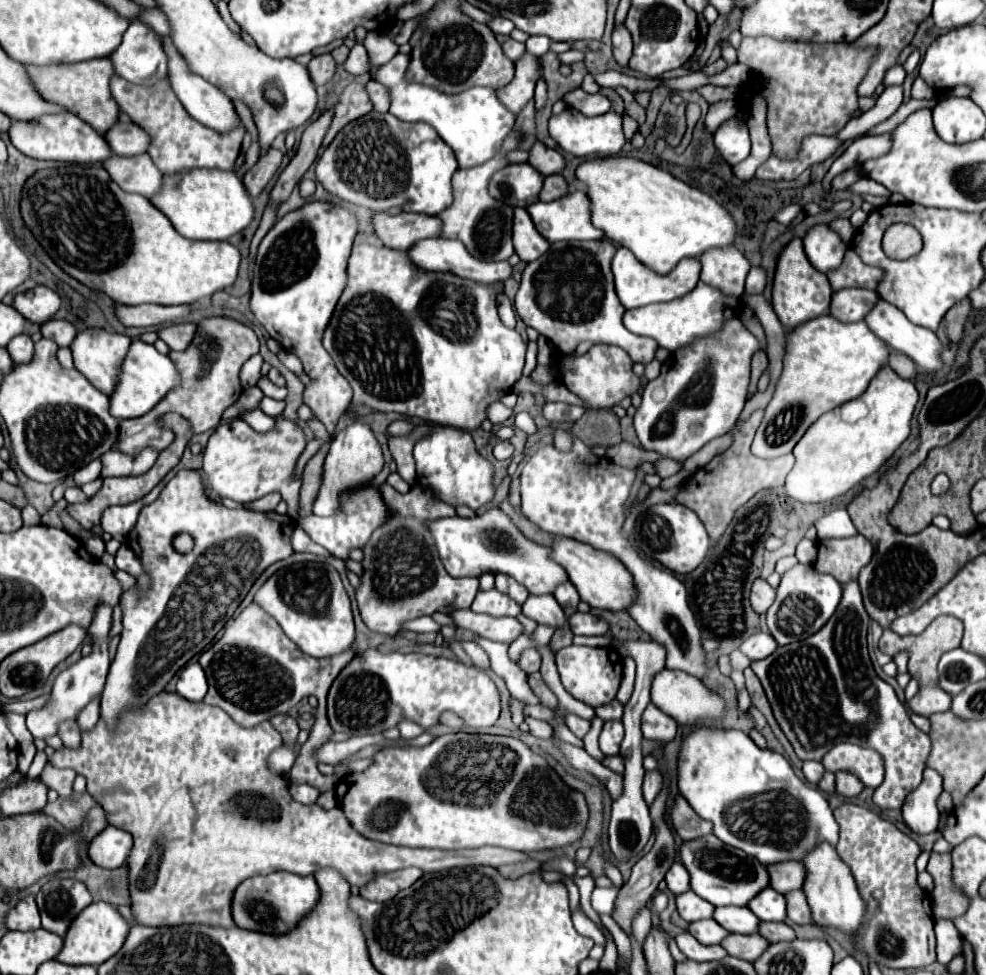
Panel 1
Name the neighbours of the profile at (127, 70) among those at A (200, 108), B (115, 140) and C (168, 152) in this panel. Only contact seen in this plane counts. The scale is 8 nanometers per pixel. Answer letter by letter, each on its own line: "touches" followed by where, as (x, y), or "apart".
A: touches (165, 53)
B: apart
C: touches (139, 84)

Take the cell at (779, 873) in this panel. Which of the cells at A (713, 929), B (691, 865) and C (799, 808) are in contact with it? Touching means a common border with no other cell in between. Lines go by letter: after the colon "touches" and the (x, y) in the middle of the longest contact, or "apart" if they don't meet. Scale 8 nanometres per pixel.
A: apart
B: touches (768, 875)
C: touches (784, 861)

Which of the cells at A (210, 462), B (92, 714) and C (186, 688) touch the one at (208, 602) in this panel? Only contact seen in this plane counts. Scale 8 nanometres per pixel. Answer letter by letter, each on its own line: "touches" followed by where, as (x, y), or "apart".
A: touches (291, 517)
B: touches (99, 706)
C: touches (181, 669)

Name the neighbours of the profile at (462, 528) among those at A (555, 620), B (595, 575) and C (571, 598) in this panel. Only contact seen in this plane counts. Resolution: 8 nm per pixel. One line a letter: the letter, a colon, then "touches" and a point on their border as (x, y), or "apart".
A: touches (541, 594)
B: touches (558, 562)
C: touches (558, 585)

